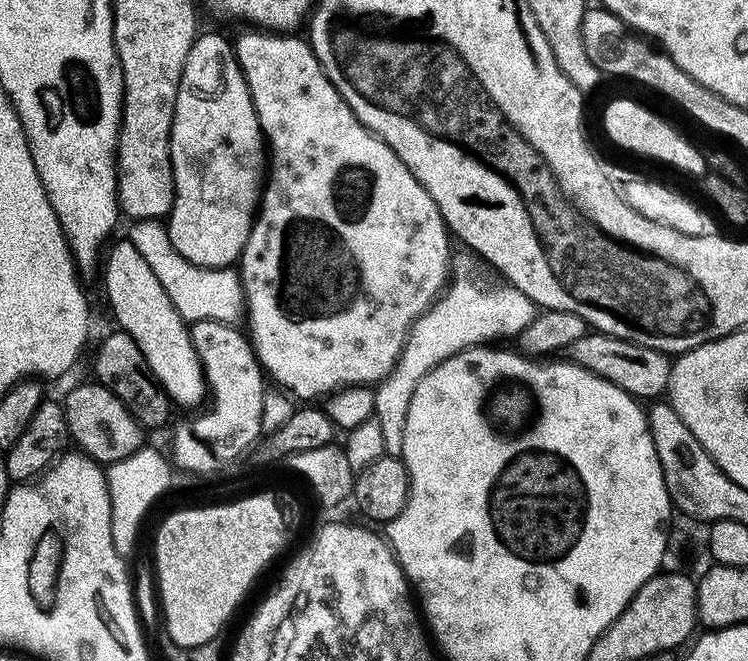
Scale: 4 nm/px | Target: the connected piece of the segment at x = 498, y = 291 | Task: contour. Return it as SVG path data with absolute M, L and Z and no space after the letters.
M473 252L468 256L464 271L453 273L446 291L412 324L407 342L392 372L375 387L374 419L380 424L384 451L389 456L401 457L407 411L414 389L425 374L446 358L467 348L493 343L496 337L517 337L537 316L536 304L512 284L499 282L494 285L484 282L480 277L486 272L484 262Z

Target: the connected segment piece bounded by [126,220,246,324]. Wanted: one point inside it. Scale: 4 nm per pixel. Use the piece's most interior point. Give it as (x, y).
(198, 293)

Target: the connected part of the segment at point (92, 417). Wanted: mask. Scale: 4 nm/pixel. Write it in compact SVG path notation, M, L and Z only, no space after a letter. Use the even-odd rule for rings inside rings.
M95 382L80 384L69 390L68 397L63 397L62 403L71 443L97 464L107 466L122 458L130 458L130 454L145 447L145 429L106 386Z

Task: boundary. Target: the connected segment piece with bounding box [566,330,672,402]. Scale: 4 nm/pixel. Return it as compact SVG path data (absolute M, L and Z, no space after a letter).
M592 330L570 345L566 349L566 356L571 363L606 378L606 382L614 382L614 386L641 401L655 401L668 391L672 360L665 353L650 346L642 346L629 340L608 336L605 332Z

